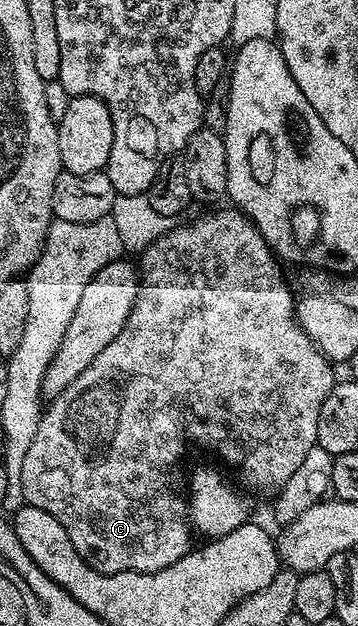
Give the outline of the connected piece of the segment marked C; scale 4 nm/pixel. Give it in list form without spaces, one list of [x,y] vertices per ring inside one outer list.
[[[228,209],[205,214],[186,226],[174,225],[170,232],[140,251],[137,299],[131,308],[131,316],[127,316],[127,324],[123,324],[119,336],[115,336],[115,340],[111,340],[111,344],[107,344],[107,348],[103,348],[103,352],[99,352],[99,356],[95,356],[95,360],[91,360],[91,364],[75,376],[75,380],[71,380],[69,387],[54,402],[48,403],[41,416],[39,432],[35,432],[35,440],[31,440],[31,448],[27,448],[27,456],[23,459],[23,496],[26,503],[43,508],[43,512],[51,512],[51,516],[63,524],[67,536],[71,536],[75,552],[83,556],[88,566],[104,574],[159,572],[189,553],[191,530],[187,525],[187,494],[183,489],[183,478],[181,482],[177,475],[181,470],[181,457],[185,454],[185,442],[214,450],[227,465],[237,469],[243,485],[253,490],[272,492],[280,491],[287,480],[291,480],[299,463],[307,457],[307,452],[317,445],[319,412],[323,408],[323,400],[327,400],[334,388],[334,367],[297,322],[295,297],[281,275],[282,263],[258,232],[257,225],[240,210]]]

